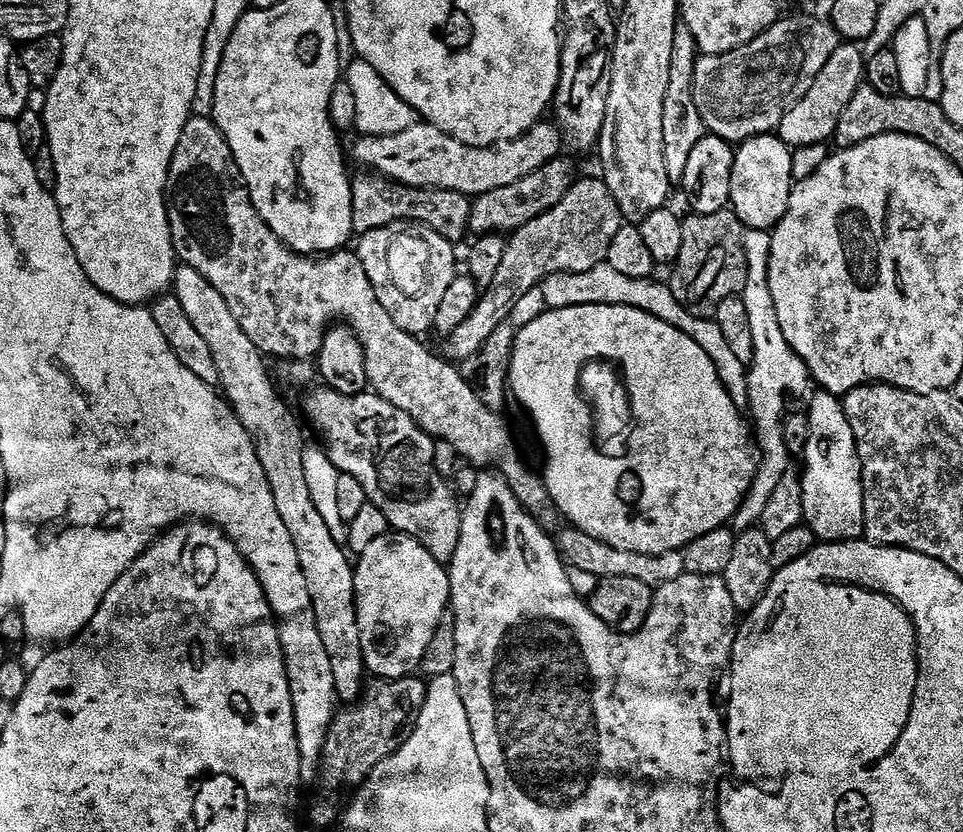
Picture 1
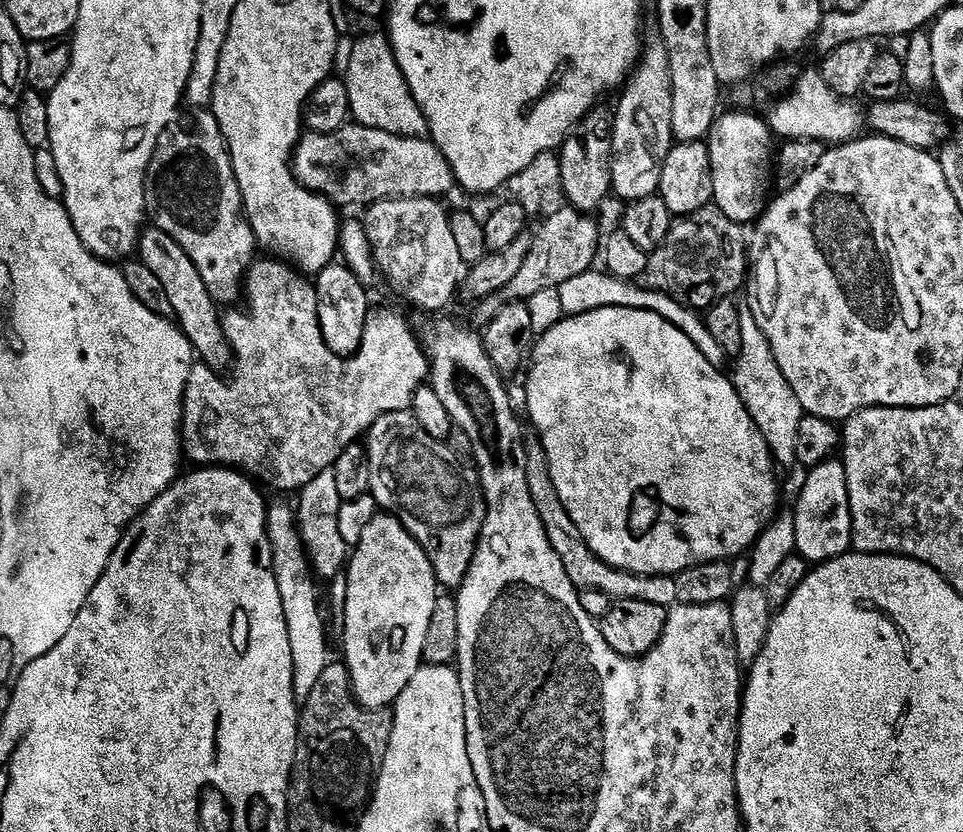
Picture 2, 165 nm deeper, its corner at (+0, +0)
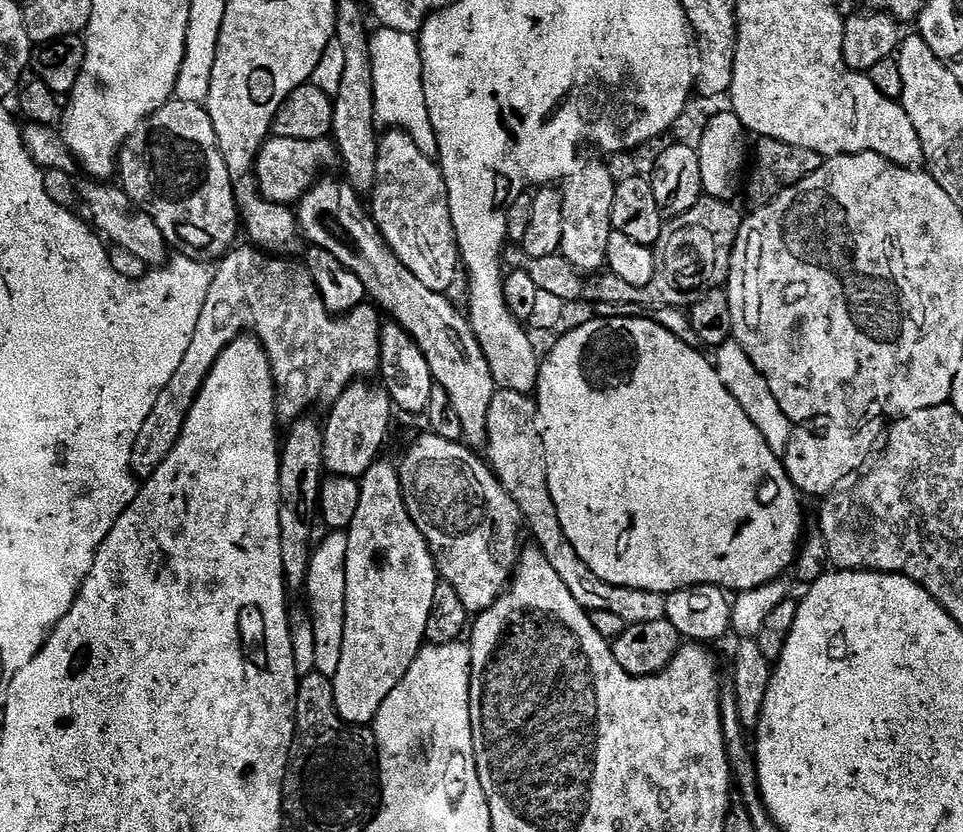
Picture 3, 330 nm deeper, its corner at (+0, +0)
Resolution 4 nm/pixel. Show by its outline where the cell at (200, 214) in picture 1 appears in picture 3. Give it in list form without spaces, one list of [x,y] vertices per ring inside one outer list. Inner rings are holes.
[[[173,98],[150,119],[142,122],[120,151],[118,180],[126,195],[142,211],[150,214],[150,218],[154,218],[158,230],[162,230],[164,241],[177,253],[191,256],[193,260],[216,262],[237,243],[236,228],[238,232],[242,221],[236,207],[236,189],[214,134],[214,122],[210,122],[205,105]]]

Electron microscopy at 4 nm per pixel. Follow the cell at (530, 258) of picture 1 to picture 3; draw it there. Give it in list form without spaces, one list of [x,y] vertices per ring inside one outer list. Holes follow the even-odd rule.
[[[255,246],[240,247],[233,247],[215,265],[206,303],[202,305],[202,314],[198,314],[194,338],[190,338],[190,347],[166,390],[158,394],[158,402],[154,402],[150,418],[142,422],[142,430],[132,447],[132,471],[137,477],[152,476],[172,453],[190,414],[190,406],[194,406],[196,395],[202,390],[214,362],[218,362],[218,354],[245,333],[255,336],[270,358],[272,377],[276,383],[276,411],[281,421],[295,422],[305,415],[304,408],[312,408],[315,404],[331,406],[351,384],[357,383],[358,378],[372,378],[368,376],[375,377],[379,373],[382,318],[371,303],[360,304],[341,316],[333,314],[322,302],[314,278],[303,263],[295,264],[295,259],[274,256]]]

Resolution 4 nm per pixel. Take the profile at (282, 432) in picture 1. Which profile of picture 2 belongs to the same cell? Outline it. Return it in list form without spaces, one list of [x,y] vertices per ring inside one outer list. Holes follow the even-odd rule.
[[[148,226],[143,229],[138,245],[138,259],[153,273],[158,274],[162,286],[166,286],[166,295],[170,297],[172,316],[184,331],[185,338],[191,342],[195,355],[211,368],[224,370],[233,363],[232,345],[229,344],[222,323],[222,312],[210,290],[206,290],[206,282],[202,282],[202,274],[198,274],[198,266],[190,262],[190,254],[170,238],[161,228]]]

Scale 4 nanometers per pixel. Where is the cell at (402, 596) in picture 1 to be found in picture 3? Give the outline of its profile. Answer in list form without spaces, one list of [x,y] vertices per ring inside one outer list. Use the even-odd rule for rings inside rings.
[[[381,458],[370,466],[370,470],[366,470],[364,476],[359,477],[359,482],[358,514],[354,514],[354,522],[346,529],[346,618],[342,634],[342,662],[338,662],[338,670],[330,679],[336,709],[342,719],[348,724],[368,726],[375,721],[382,702],[386,702],[398,682],[402,682],[420,649],[425,647],[426,622],[434,606],[438,573],[426,538],[422,538],[404,505],[397,465]]]

